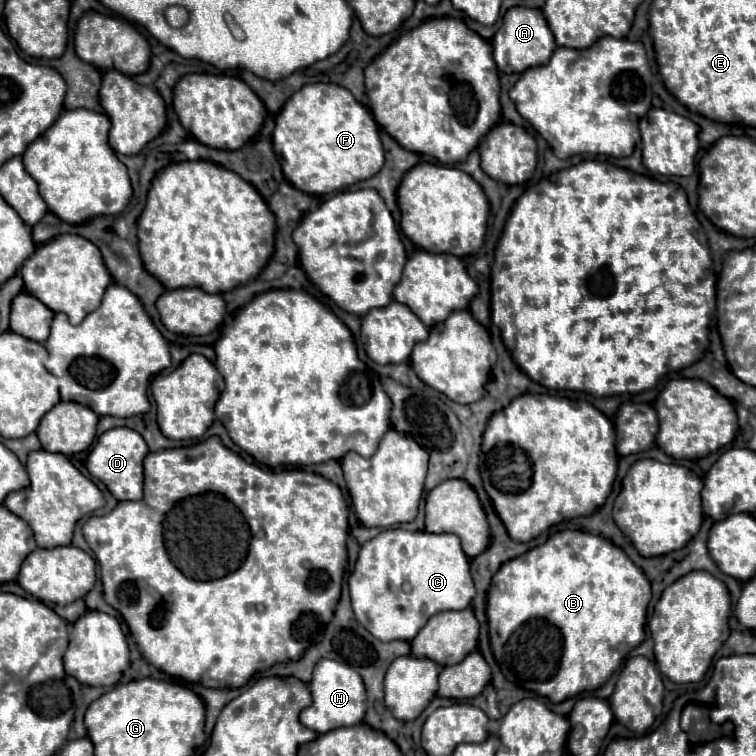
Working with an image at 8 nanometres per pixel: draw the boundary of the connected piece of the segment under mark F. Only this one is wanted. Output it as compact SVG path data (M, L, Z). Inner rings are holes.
M312 83L296 91L276 117L272 145L286 179L310 195L328 195L364 181L384 165L378 123L348 89L334 83Z

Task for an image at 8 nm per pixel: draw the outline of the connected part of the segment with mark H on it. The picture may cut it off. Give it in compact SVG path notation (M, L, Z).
M320 659L314 667L314 677L308 683L312 693L312 705L300 713L300 723L314 733L322 735L338 727L358 725L366 713L366 689L362 677L348 665L332 659Z

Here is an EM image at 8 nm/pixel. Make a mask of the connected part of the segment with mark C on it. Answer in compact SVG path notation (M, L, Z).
M384 529L380 535L362 545L356 569L348 579L352 609L360 625L364 625L380 641L412 641L424 627L428 617L442 611L456 611L470 607L476 591L470 575L470 559L460 547L460 539L452 533L426 533L426 531L404 531Z

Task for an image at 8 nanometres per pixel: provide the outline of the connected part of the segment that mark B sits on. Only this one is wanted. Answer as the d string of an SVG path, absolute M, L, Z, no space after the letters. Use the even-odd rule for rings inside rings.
M560 531L560 533L554 533L544 545L538 545L538 547L530 549L528 553L512 559L508 563L504 563L498 569L498 573L492 577L492 585L488 589L488 607L486 607L492 653L496 657L496 661L498 661L504 677L510 683L514 683L518 687L524 687L528 691L540 693L542 697L548 697L552 703L562 703L562 701L566 701L570 697L576 697L576 695L580 695L584 691L596 691L600 685L604 685L606 679L622 665L626 655L644 641L646 607L648 607L650 599L652 599L652 593L650 593L650 583L648 583L646 575L612 541L606 541L604 537L582 533L582 531Z

